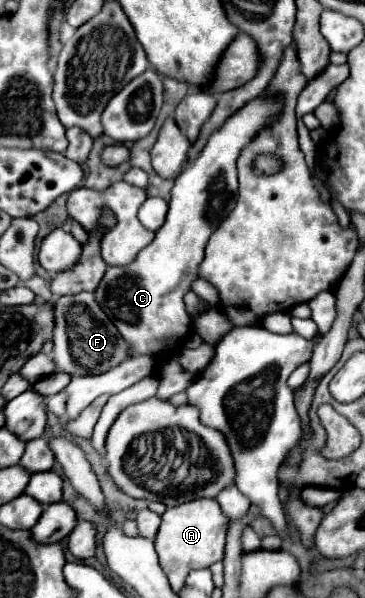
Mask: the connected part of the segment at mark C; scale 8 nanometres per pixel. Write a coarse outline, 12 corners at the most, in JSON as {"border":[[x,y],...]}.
{"border":[[257,97],[175,179],[167,221],[95,297],[131,345],[183,341],[183,297],[235,209],[235,161],[279,113]]}

